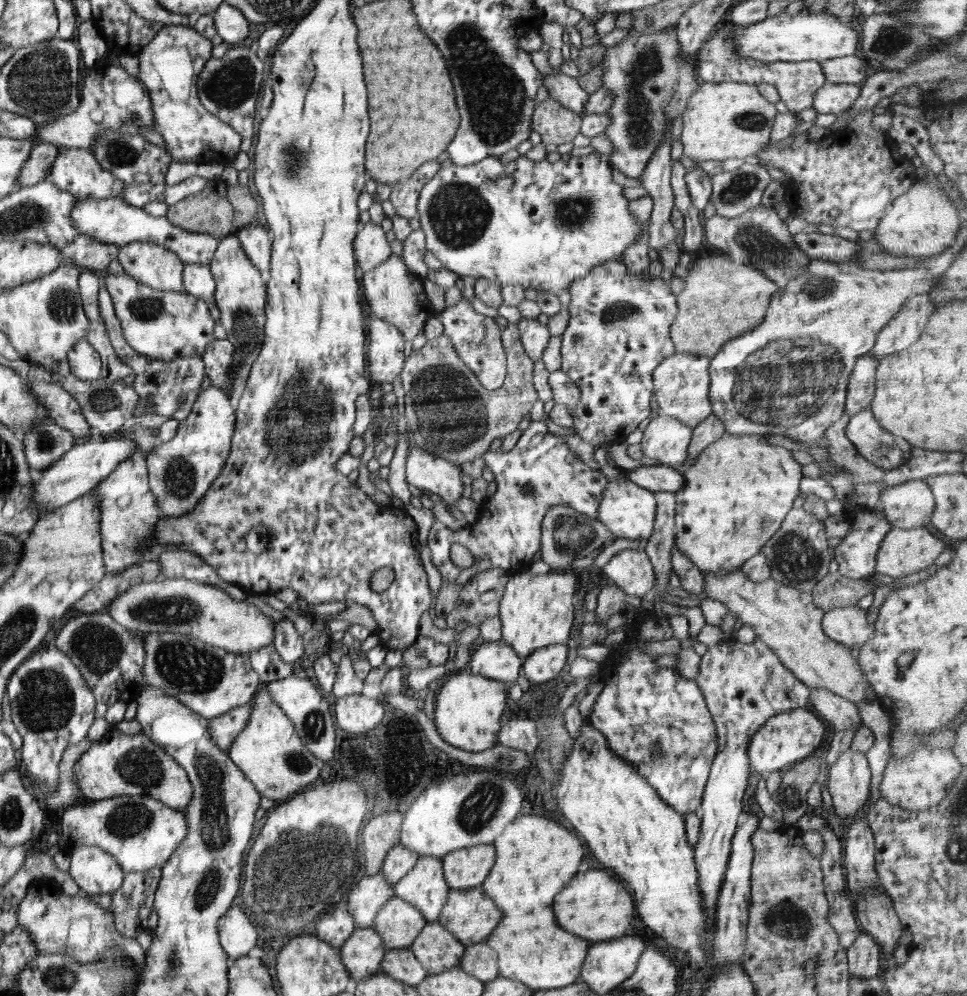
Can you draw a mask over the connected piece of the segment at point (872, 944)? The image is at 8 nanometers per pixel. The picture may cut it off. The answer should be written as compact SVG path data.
M861 931L846 951L850 975L869 979L880 974L883 967L882 948L866 932Z

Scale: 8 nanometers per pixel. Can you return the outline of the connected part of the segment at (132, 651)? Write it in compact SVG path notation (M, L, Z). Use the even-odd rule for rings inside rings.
M102 611L90 614L74 614L54 634L57 646L78 668L96 695L96 717L104 718L114 702L135 701L146 687L144 680L145 642L142 635L127 629Z

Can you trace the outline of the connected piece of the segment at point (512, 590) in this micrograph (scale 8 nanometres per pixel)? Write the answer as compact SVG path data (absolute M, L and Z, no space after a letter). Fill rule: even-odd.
M528 571L512 576L500 600L499 619L502 625L501 640L510 645L522 659L535 650L554 643L566 643L576 606L574 595L577 592L578 572L549 572L542 576Z

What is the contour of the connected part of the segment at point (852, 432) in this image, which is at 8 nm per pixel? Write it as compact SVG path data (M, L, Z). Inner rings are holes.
M868 408L849 417L845 428L848 440L860 456L884 471L906 464L911 457L910 444L902 438L896 440L890 432L882 430L872 414Z

